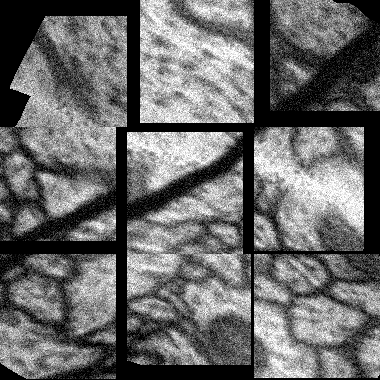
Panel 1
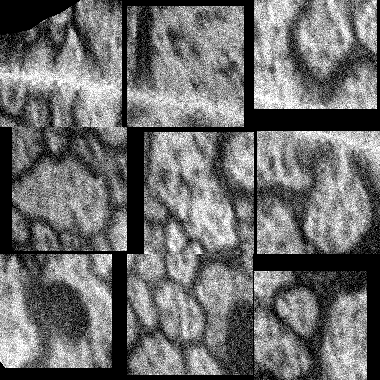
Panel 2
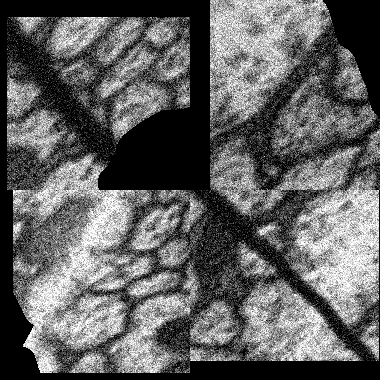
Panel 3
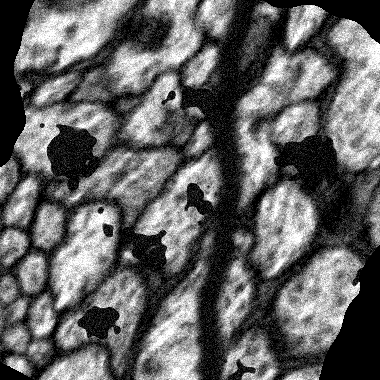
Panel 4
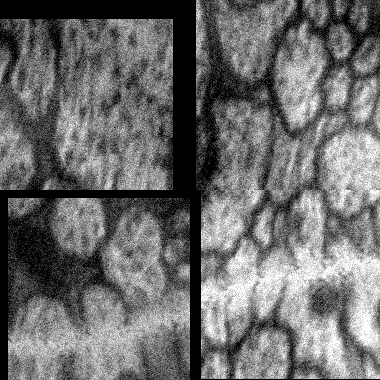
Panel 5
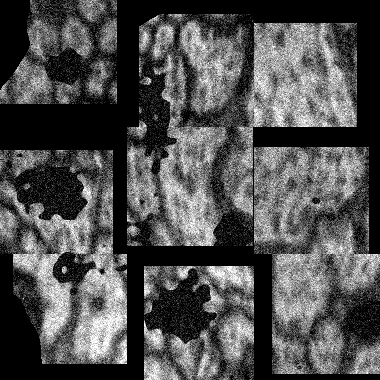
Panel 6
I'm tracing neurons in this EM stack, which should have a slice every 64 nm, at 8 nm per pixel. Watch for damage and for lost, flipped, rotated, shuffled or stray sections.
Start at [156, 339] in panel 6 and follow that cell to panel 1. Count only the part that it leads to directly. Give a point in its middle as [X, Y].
[259, 285]

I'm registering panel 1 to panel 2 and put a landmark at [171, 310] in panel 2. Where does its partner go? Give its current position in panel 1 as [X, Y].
[292, 276]

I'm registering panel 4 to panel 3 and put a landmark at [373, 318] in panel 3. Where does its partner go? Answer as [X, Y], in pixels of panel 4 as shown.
[196, 243]

